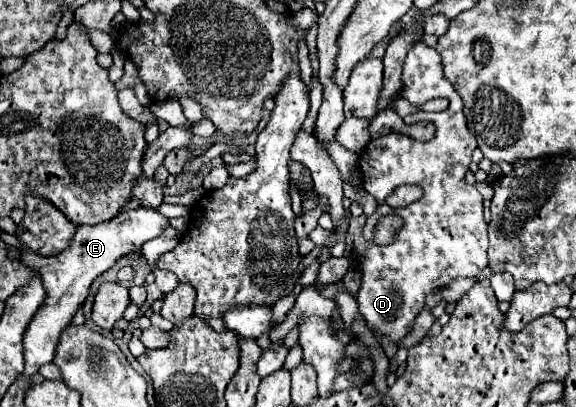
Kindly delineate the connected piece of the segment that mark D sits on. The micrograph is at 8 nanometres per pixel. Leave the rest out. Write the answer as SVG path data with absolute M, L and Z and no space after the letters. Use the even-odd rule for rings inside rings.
M418 43L410 49L402 71L402 97L410 103L426 103L430 99L448 99L450 105L440 113L418 111L404 117L404 123L430 121L436 127L436 135L430 141L416 141L402 133L390 133L386 137L372 139L360 155L362 187L376 199L384 201L398 185L410 183L424 189L422 199L408 207L394 209L380 203L376 213L368 217L364 225L364 239L368 241L366 253L362 253L362 287L356 295L360 315L370 327L376 327L392 343L398 343L410 333L416 315L424 307L424 297L436 287L444 287L458 277L476 277L488 265L488 225L482 217L482 195L474 185L466 185L464 175L476 149L476 137L466 127L462 113L462 101L456 89L442 75L442 61L436 49ZM400 215L402 229L394 235L394 243L376 245L374 229L380 217Z

